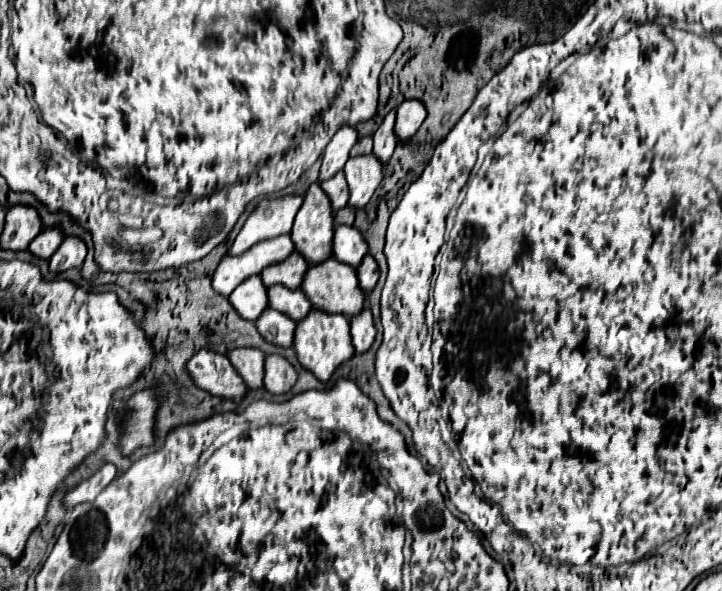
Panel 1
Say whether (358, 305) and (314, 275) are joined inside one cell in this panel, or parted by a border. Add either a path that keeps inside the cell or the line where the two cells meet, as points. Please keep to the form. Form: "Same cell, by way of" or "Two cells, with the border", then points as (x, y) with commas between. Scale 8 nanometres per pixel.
Same cell, by way of (327, 294)

